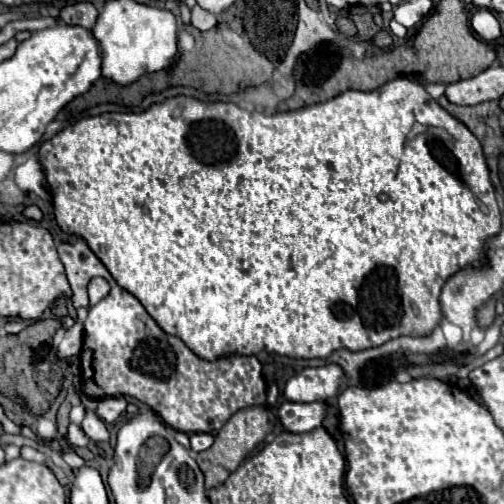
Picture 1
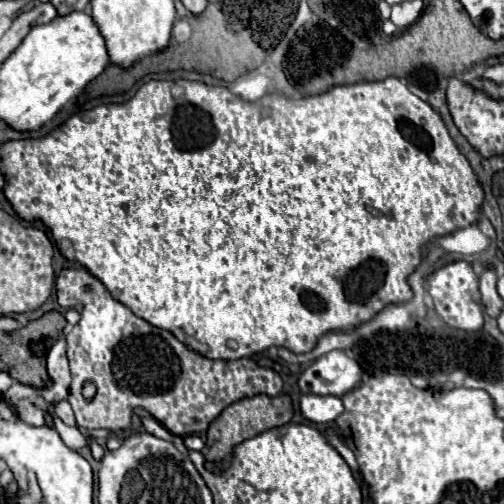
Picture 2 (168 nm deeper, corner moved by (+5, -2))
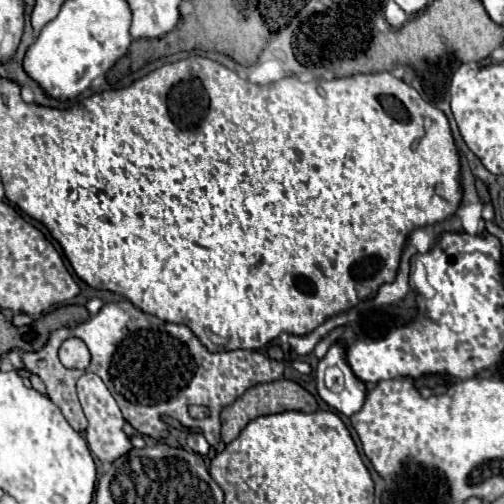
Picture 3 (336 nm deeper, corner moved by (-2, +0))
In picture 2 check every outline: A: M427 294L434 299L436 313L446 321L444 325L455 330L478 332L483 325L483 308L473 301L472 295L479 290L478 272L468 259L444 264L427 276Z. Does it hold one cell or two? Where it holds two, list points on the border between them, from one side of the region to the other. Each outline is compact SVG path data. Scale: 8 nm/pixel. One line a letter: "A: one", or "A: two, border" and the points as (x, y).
A: one

